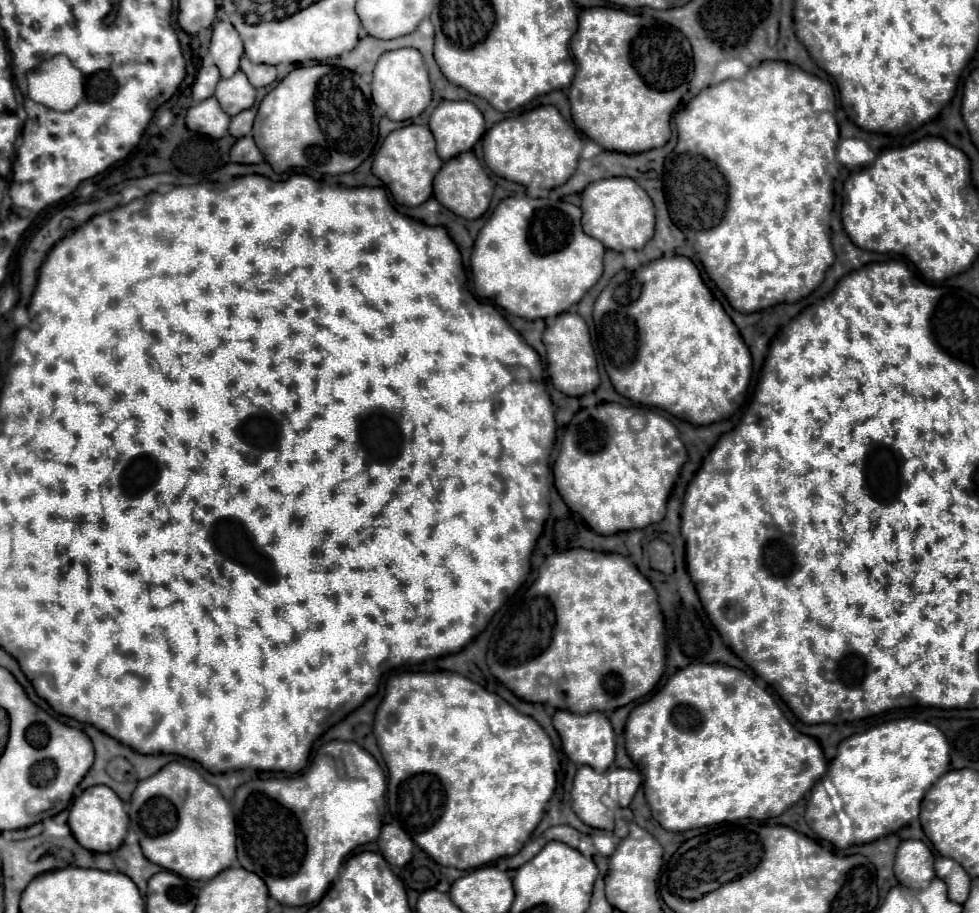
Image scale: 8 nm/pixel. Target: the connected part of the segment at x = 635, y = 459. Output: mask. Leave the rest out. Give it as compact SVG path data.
M598 404L594 408L580 410L566 426L560 456L554 462L554 486L566 506L580 514L589 528L608 536L634 528L646 528L648 524L662 520L666 500L674 489L684 460L686 448L678 430L664 416L646 407Z

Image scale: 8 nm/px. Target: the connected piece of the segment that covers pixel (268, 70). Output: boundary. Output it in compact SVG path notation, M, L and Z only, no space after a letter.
M246 56L240 62L240 70L248 76L248 80L250 80L250 84L254 88L268 86L268 84L272 84L276 80L276 66L270 66L270 64L252 64Z

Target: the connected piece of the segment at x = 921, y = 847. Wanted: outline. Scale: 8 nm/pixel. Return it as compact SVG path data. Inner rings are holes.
M904 840L896 850L894 874L910 890L924 888L934 874L934 854L922 840Z

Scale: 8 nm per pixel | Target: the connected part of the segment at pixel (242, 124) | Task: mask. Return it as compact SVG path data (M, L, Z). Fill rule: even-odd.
M256 108L244 110L244 112L240 112L238 116L234 116L234 118L232 118L232 122L230 122L230 134L232 134L234 138L248 136L248 134L252 132L254 116L256 116Z

